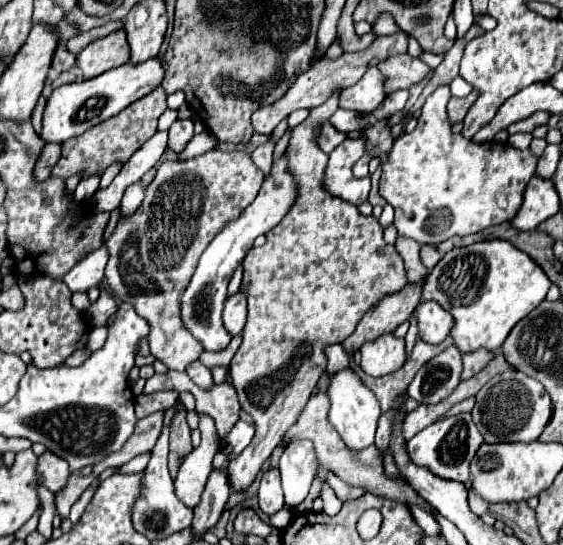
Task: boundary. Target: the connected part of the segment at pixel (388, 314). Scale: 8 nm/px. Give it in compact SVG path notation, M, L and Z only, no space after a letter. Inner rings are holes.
M406 284L406 288L400 290L398 294L386 296L378 306L366 312L366 316L360 320L352 336L348 336L342 342L344 352L354 354L356 350L360 350L362 344L372 342L384 336L386 332L392 332L394 328L398 328L402 322L406 322L414 312L420 300L420 294L422 294L422 284Z

